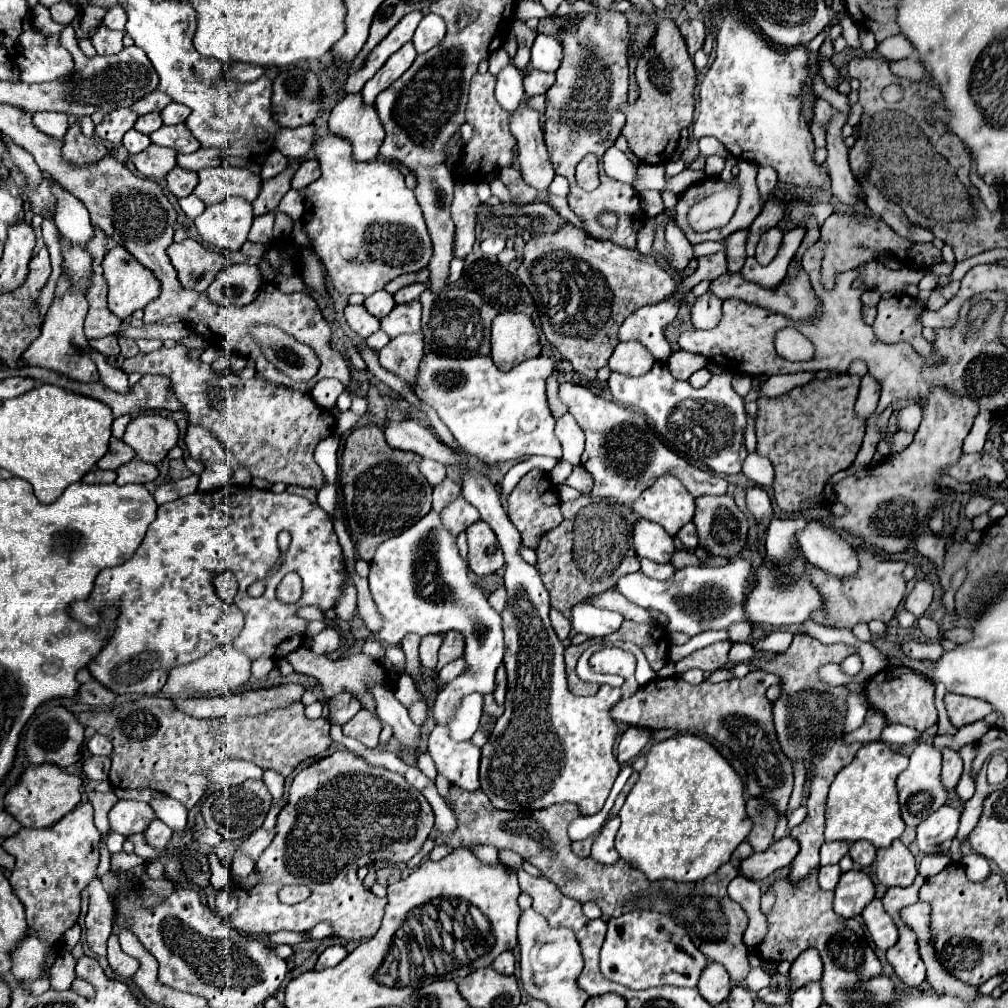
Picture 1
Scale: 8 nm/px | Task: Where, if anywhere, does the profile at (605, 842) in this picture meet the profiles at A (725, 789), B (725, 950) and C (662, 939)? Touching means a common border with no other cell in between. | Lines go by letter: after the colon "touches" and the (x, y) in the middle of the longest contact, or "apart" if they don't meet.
A: touches (615, 838)
B: touches (603, 863)
C: apart

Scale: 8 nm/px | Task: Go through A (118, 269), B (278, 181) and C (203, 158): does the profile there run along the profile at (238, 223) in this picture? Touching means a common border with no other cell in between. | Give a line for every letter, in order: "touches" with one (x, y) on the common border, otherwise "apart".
A: apart
B: touches (252, 209)
C: apart

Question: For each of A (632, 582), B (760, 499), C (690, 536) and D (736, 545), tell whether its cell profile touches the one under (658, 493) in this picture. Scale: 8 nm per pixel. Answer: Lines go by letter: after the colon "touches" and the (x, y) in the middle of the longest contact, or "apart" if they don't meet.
A: apart
B: apart
C: touches (681, 527)
D: touches (694, 510)

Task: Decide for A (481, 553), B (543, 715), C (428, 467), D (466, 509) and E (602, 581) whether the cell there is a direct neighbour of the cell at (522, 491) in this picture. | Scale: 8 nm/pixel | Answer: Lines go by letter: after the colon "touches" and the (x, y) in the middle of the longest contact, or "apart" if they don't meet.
A: apart
B: touches (514, 527)
C: apart
D: apart
E: touches (553, 527)

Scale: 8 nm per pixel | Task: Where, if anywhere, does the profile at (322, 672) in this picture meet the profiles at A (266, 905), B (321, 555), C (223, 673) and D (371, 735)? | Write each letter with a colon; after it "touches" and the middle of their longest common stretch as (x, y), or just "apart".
A: apart
B: touches (293, 653)
C: apart
D: touches (368, 709)

